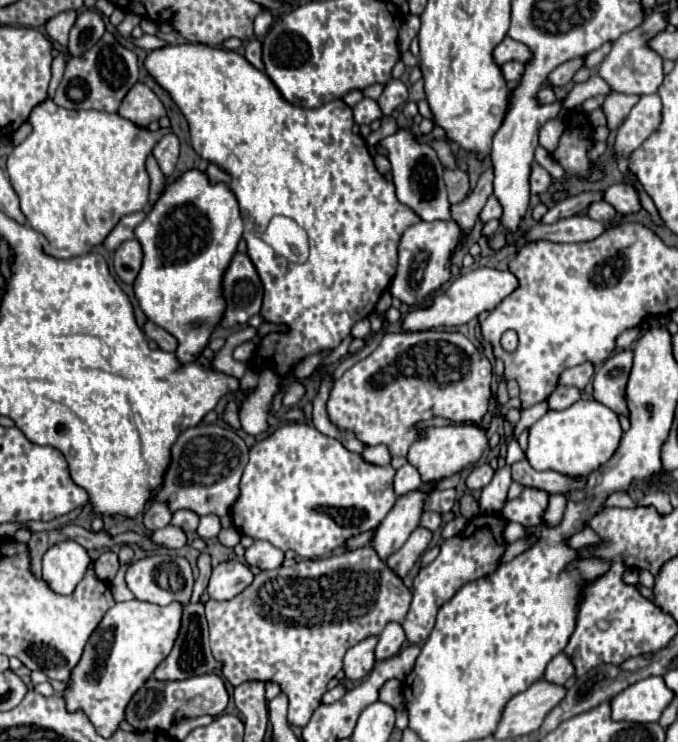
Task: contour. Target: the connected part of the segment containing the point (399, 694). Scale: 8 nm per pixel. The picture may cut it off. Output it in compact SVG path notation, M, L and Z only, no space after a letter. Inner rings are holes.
M397 679L388 680L380 690L379 700L394 709L401 707L404 704L403 684Z

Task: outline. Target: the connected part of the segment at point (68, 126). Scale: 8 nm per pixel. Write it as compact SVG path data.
M51 99L39 103L29 121L33 125L31 135L19 143L7 159L7 173L11 185L21 201L21 211L27 217L29 227L39 231L47 239L45 251L53 257L75 257L89 253L101 245L111 229L123 215L145 209L149 195L149 175L145 161L151 155L155 141L172 132L172 128L160 128L156 132L143 129L119 113L103 111L69 111L55 105Z

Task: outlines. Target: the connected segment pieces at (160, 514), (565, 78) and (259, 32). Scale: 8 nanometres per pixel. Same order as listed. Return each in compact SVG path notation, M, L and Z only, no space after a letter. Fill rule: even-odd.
M153 501L153 503L149 505L149 509L145 511L145 515L143 515L143 525L145 525L149 531L161 529L161 527L169 525L171 515L173 515L173 513L167 509L165 503L157 503L157 501Z
M585 55L583 57L575 57L571 61L565 61L563 65L559 65L555 71L549 73L549 81L551 85L565 85L573 79L573 75L585 65Z
M267 11L259 13L255 19L255 35L263 37L269 31L269 27L271 27L271 13L267 13Z

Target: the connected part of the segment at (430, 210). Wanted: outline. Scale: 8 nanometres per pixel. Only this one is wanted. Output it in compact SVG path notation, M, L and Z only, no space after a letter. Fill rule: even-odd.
M399 129L395 135L389 135L381 141L381 147L389 151L389 161L393 167L393 183L397 187L397 199L411 207L425 221L447 221L451 219L447 189L443 185L443 165L435 149L427 143L417 143L409 131Z

